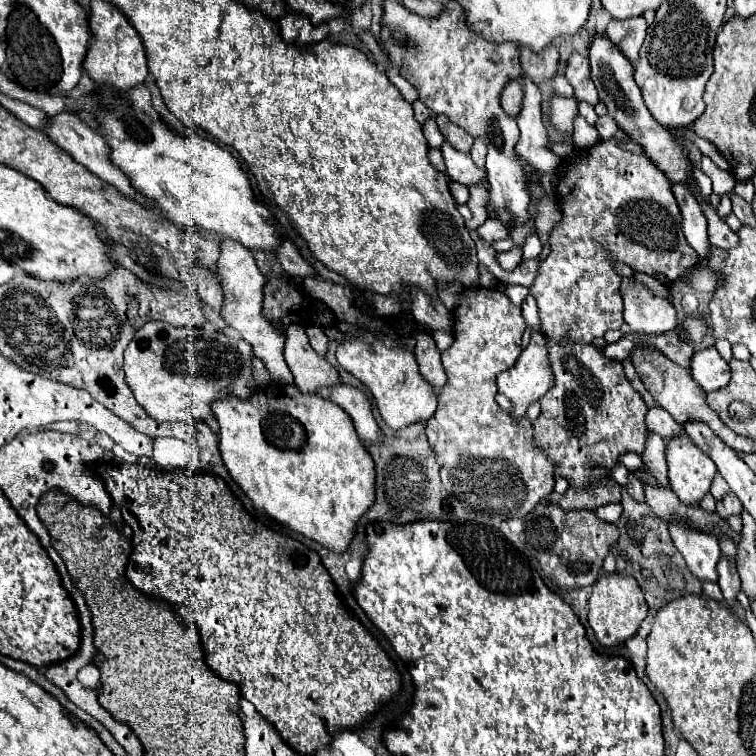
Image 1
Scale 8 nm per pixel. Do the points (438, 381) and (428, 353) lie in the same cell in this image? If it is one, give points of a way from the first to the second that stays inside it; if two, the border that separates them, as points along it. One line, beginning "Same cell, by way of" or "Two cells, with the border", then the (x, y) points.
Same cell, by way of (437, 371)

